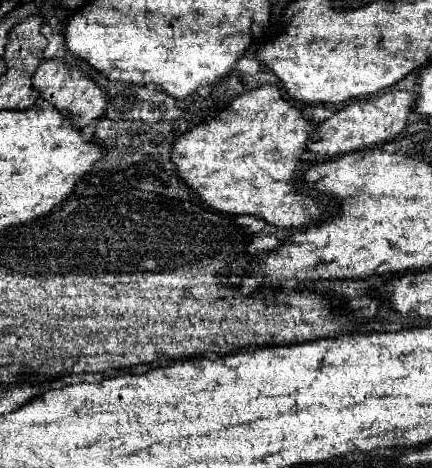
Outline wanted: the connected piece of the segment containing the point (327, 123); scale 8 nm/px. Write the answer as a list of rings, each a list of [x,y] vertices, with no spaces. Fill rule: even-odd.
[[[397,89],[355,99],[349,105],[335,111],[333,117],[325,119],[323,123],[315,127],[315,133],[307,141],[307,151],[319,157],[335,157],[335,155],[343,155],[351,151],[363,151],[365,147],[373,149],[381,145],[383,141],[397,137],[407,127],[407,117],[413,113],[411,111],[413,99],[415,99],[415,93],[397,91]]]

